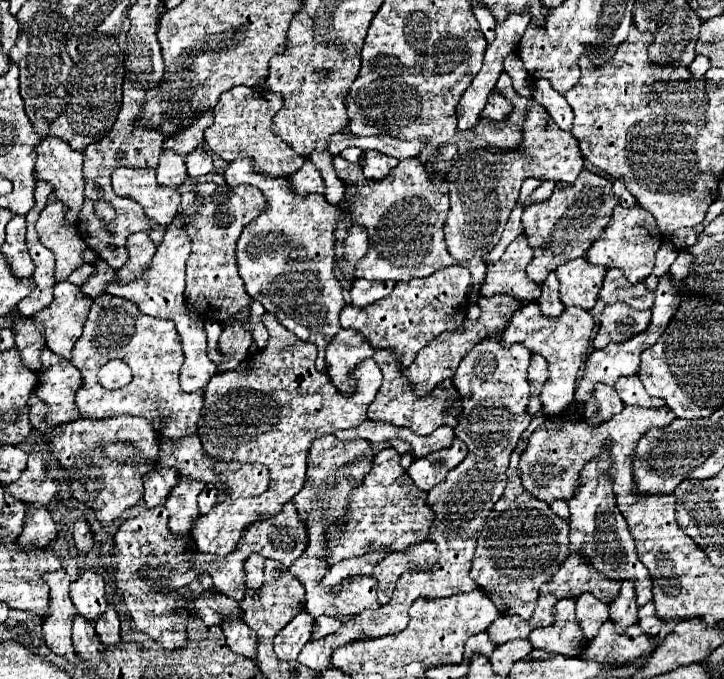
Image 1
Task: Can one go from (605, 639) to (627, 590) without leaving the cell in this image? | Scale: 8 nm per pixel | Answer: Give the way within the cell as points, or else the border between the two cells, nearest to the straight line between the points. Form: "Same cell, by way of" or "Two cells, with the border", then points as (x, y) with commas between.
Two cells, with the border (609, 619), (612, 622), (614, 622), (616, 632), (621, 635), (626, 634), (626, 630), (629, 629), (630, 626), (633, 626), (634, 624), (638, 623)

